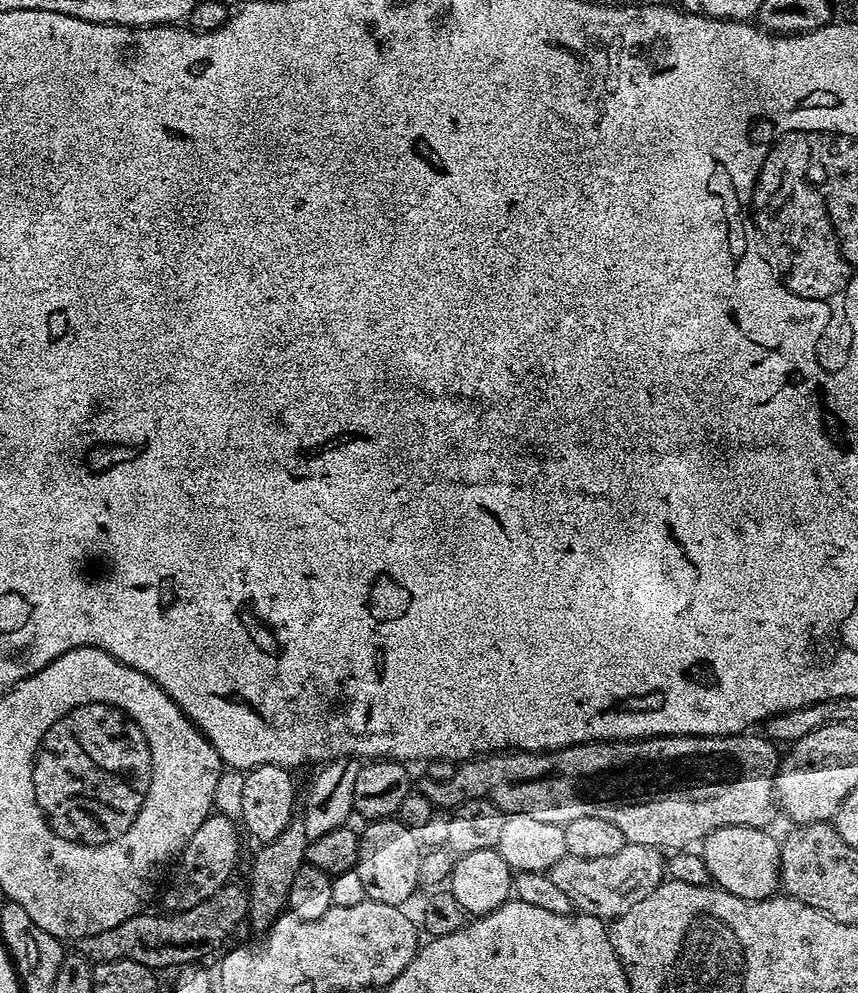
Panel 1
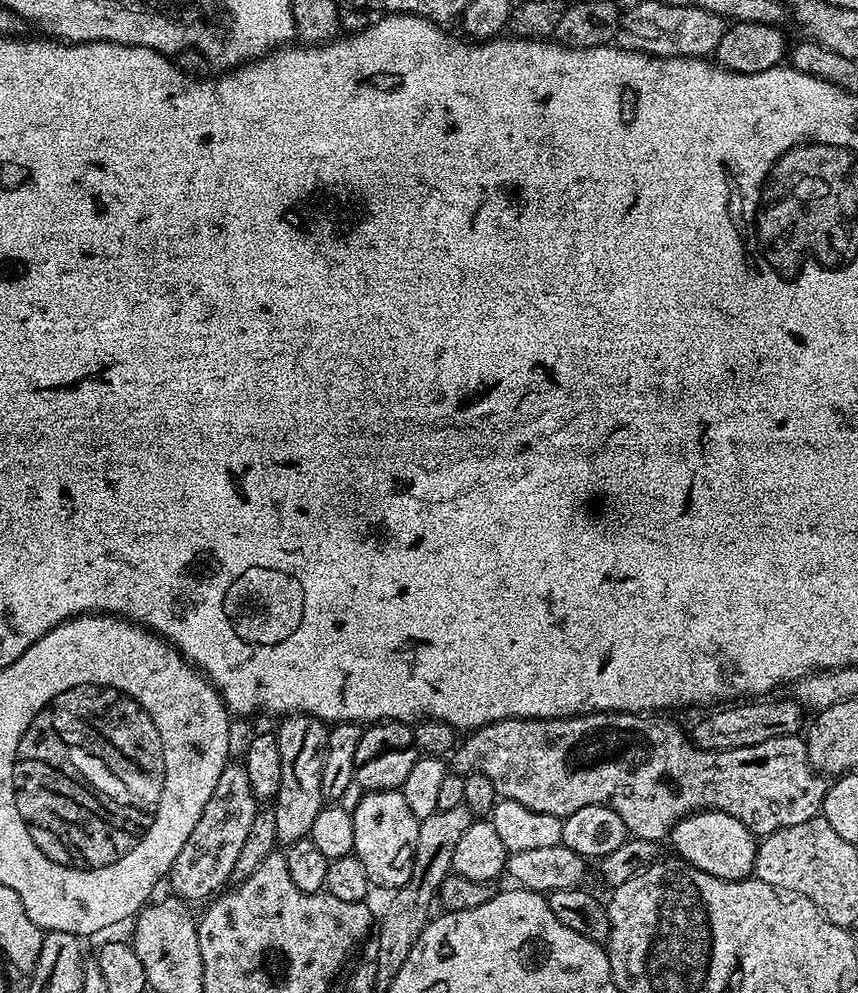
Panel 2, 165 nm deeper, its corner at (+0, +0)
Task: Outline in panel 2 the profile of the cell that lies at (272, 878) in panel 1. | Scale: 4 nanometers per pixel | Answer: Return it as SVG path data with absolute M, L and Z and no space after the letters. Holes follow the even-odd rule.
M285 716L275 729L278 751L281 755L281 785L274 797L274 827L278 829L276 839L287 846L308 839L310 826L318 818L326 801L322 798L322 766L328 753L328 728L324 721L313 716Z

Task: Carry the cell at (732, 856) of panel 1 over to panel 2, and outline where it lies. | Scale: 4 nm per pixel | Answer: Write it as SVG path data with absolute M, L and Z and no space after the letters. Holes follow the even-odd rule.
M696 812L692 816L682 818L672 827L670 833L670 841L676 847L675 855L694 865L698 870L702 870L706 874L714 874L723 880L747 880L756 871L756 849L758 847L757 837L746 826L742 826L742 822L738 818L734 818L730 814L722 814L721 812Z

